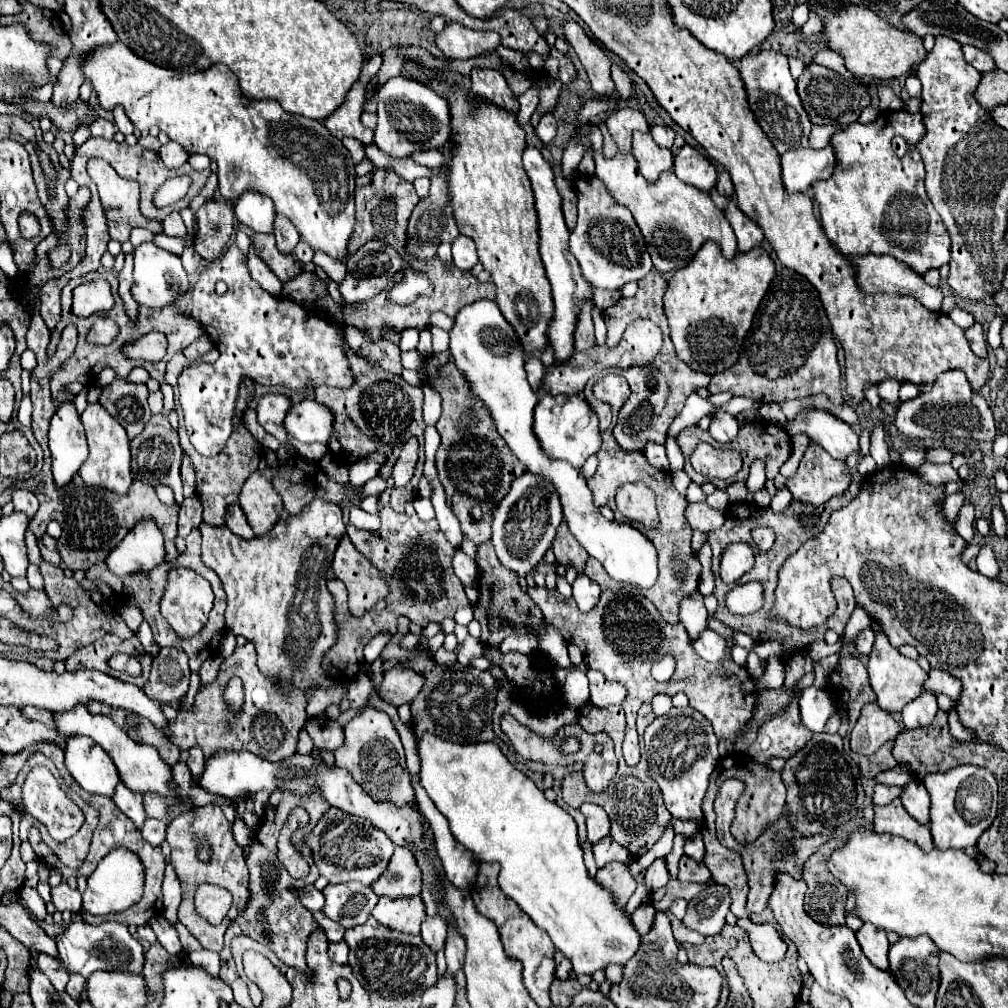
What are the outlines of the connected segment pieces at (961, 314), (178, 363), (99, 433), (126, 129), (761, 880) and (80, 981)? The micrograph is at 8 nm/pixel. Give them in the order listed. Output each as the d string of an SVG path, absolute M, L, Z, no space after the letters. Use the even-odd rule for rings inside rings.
M954 308L950 314L948 314L962 330L966 330L966 328L970 328L972 326L972 322L974 322L974 316L968 312L968 310L964 310L964 308Z
M176 354L170 362L168 362L168 366L166 366L166 382L172 386L175 397L175 409L179 416L179 424L181 426L185 425L184 415L181 405L179 403L179 390L178 390L178 376L182 374L182 370L189 366L191 362L184 358L184 354Z
M88 404L82 412L82 424L86 428L88 438L88 458L84 466L80 468L80 476L90 486L104 486L108 490L114 490L118 494L126 494L128 486L132 484L132 472L130 472L130 446L126 430L100 406L100 404Z
M116 108L114 110L114 124L118 126L118 130L124 134L124 136L130 136L134 132L134 126L128 116L122 112L122 108Z
M782 808L782 814L778 820L770 822L764 832L750 844L738 844L734 846L736 852L742 854L744 862L746 862L746 872L748 872L748 882L750 882L750 894L748 894L748 910L750 912L762 912L768 906L768 898L772 894L772 886L776 884L776 874L780 874L780 870L784 870L784 874L790 874L792 878L802 878L802 866L804 862L818 850L820 844L828 842L828 838L832 838L834 828L832 830L824 830L822 834L814 834L806 840L806 836L802 836L790 822L790 814L788 808Z
M72 974L70 976L70 982L68 982L68 986L66 986L66 992L72 996L72 998L78 998L80 994L82 994L82 990L84 990L84 978L82 976L78 976L78 974Z

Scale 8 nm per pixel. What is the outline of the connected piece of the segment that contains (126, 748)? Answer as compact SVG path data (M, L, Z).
M76 706L74 710L68 710L68 712L62 712L62 714L54 714L56 718L56 726L60 730L60 736L68 738L68 736L88 736L92 738L98 746L104 748L106 754L110 754L110 758L114 760L116 764L116 770L120 774L120 782L130 788L132 792L138 792L138 794L158 794L162 798L178 798L178 792L174 788L174 774L172 774L172 768L170 764L166 764L158 750L154 746L146 746L146 744L138 744L134 740L130 740L108 716L92 716L86 706Z

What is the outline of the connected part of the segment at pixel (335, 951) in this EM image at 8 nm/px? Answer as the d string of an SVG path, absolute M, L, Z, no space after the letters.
M344 940L340 942L332 942L328 946L328 956L336 962L336 964L346 964L346 958L348 958L348 944Z

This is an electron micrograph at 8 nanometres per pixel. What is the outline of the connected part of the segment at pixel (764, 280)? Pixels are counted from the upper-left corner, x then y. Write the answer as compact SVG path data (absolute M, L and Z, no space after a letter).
M708 240L696 258L672 276L664 294L664 312L678 358L692 370L712 376L736 366L742 342L774 276L774 262L762 248L738 252L734 260L726 260L720 246Z

